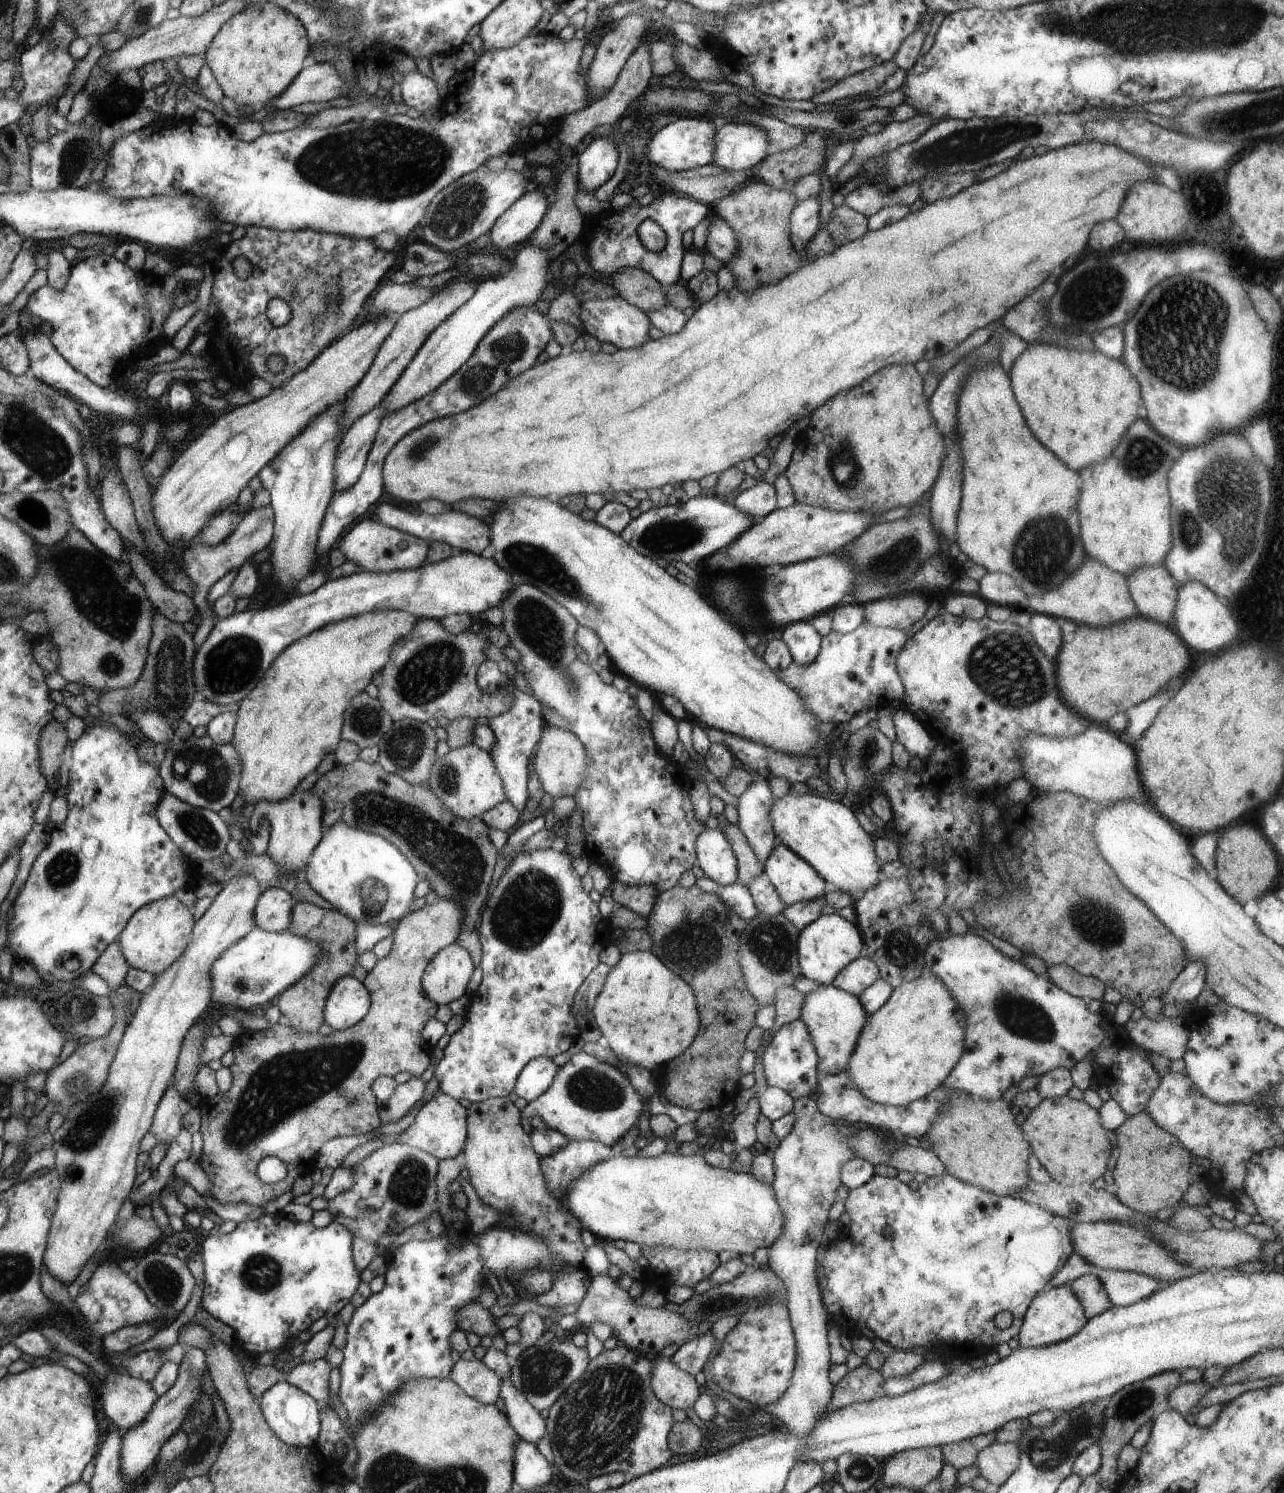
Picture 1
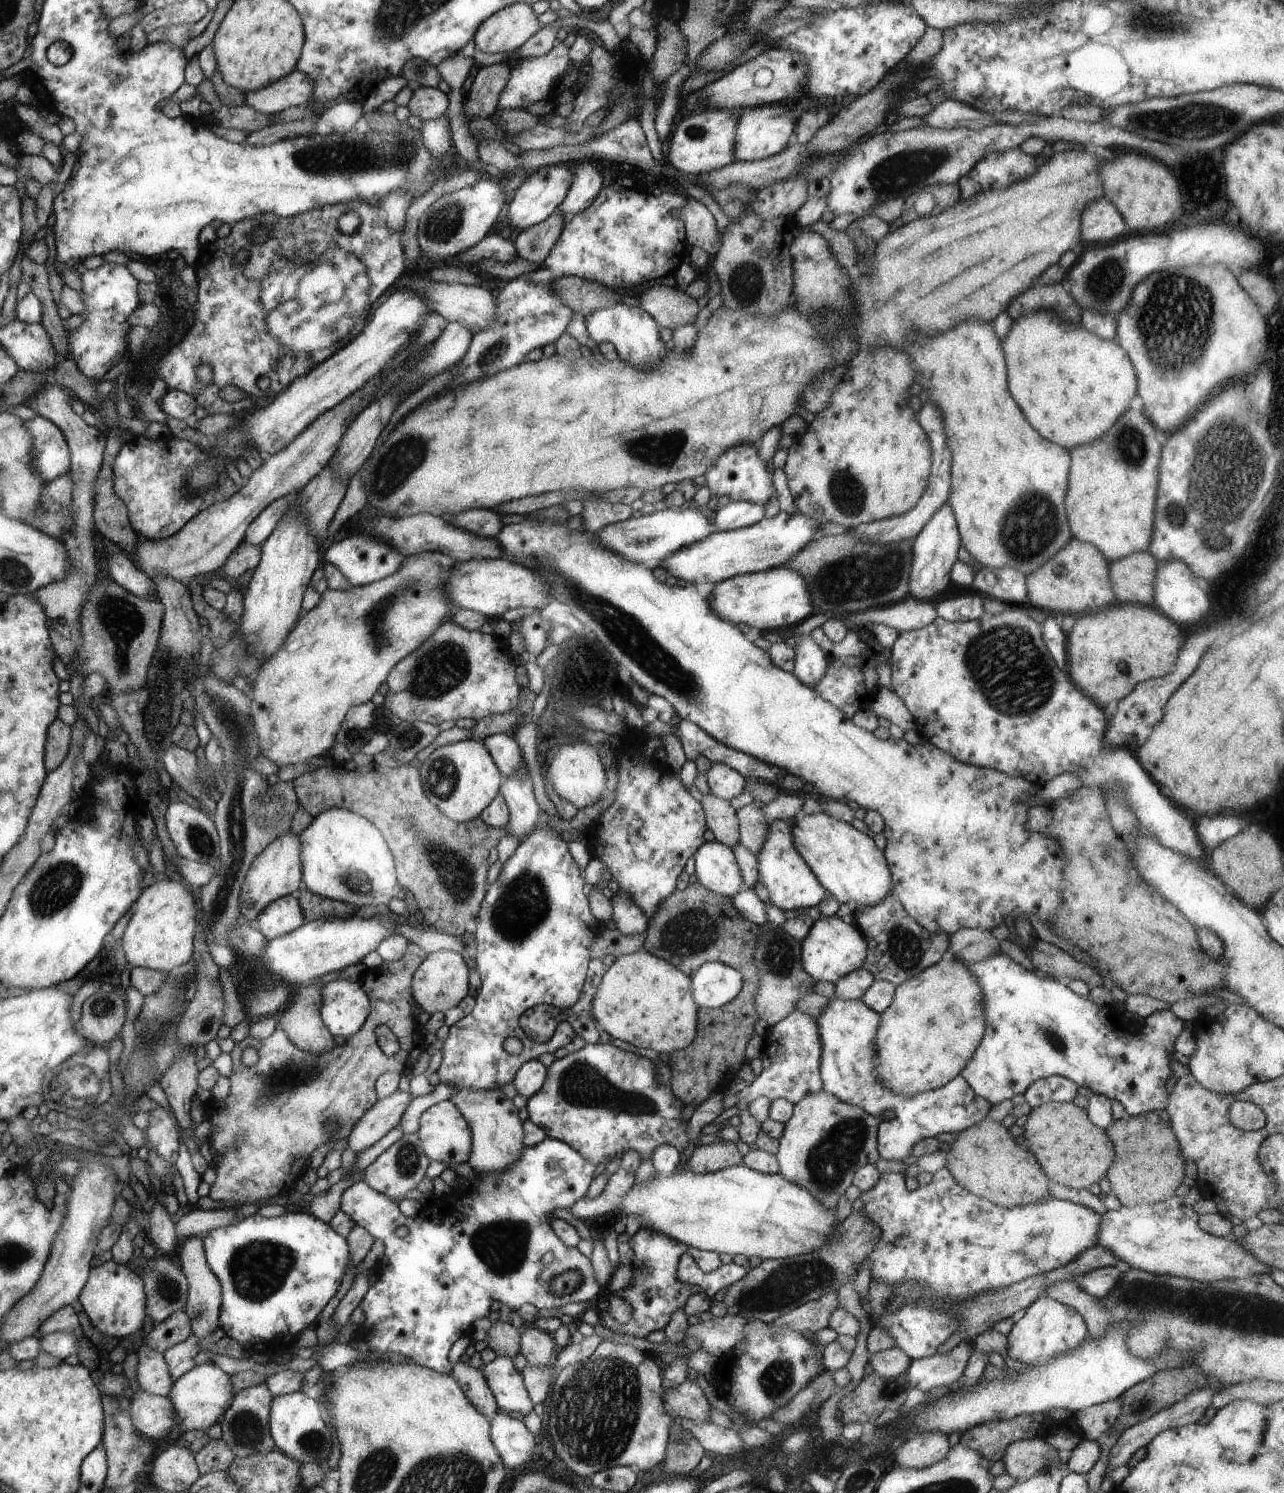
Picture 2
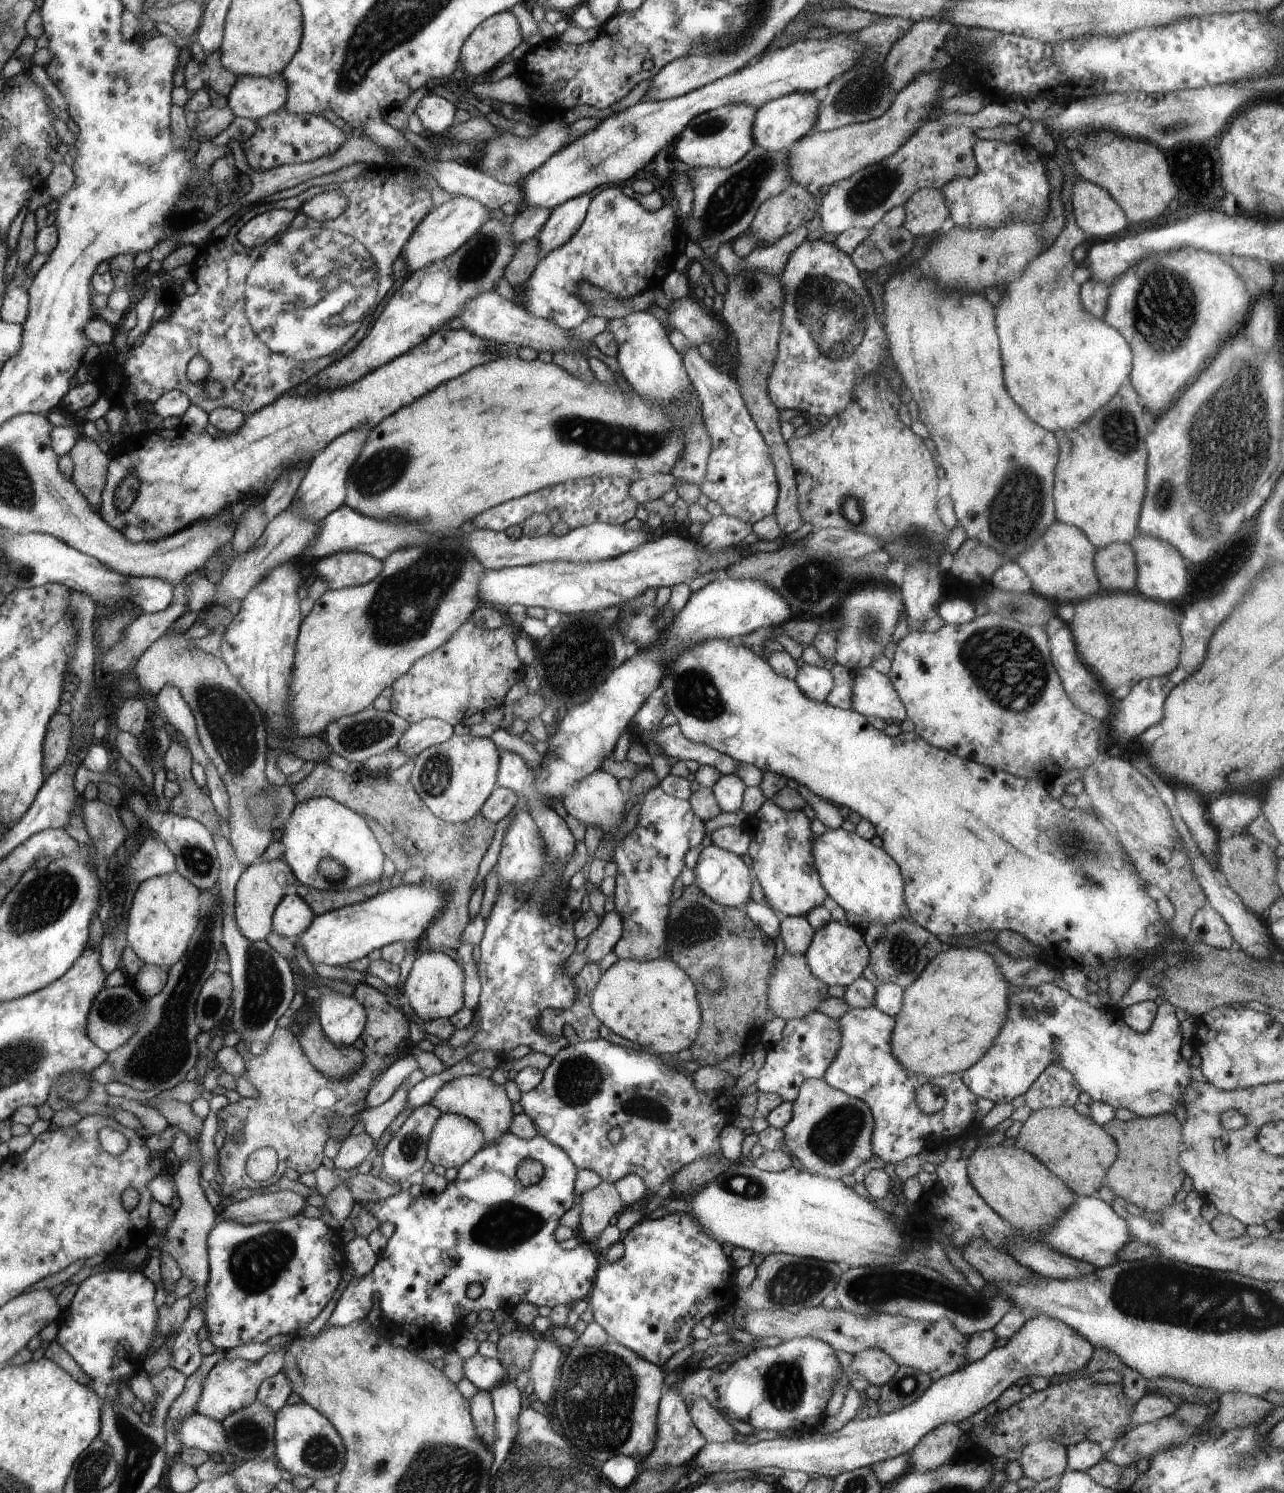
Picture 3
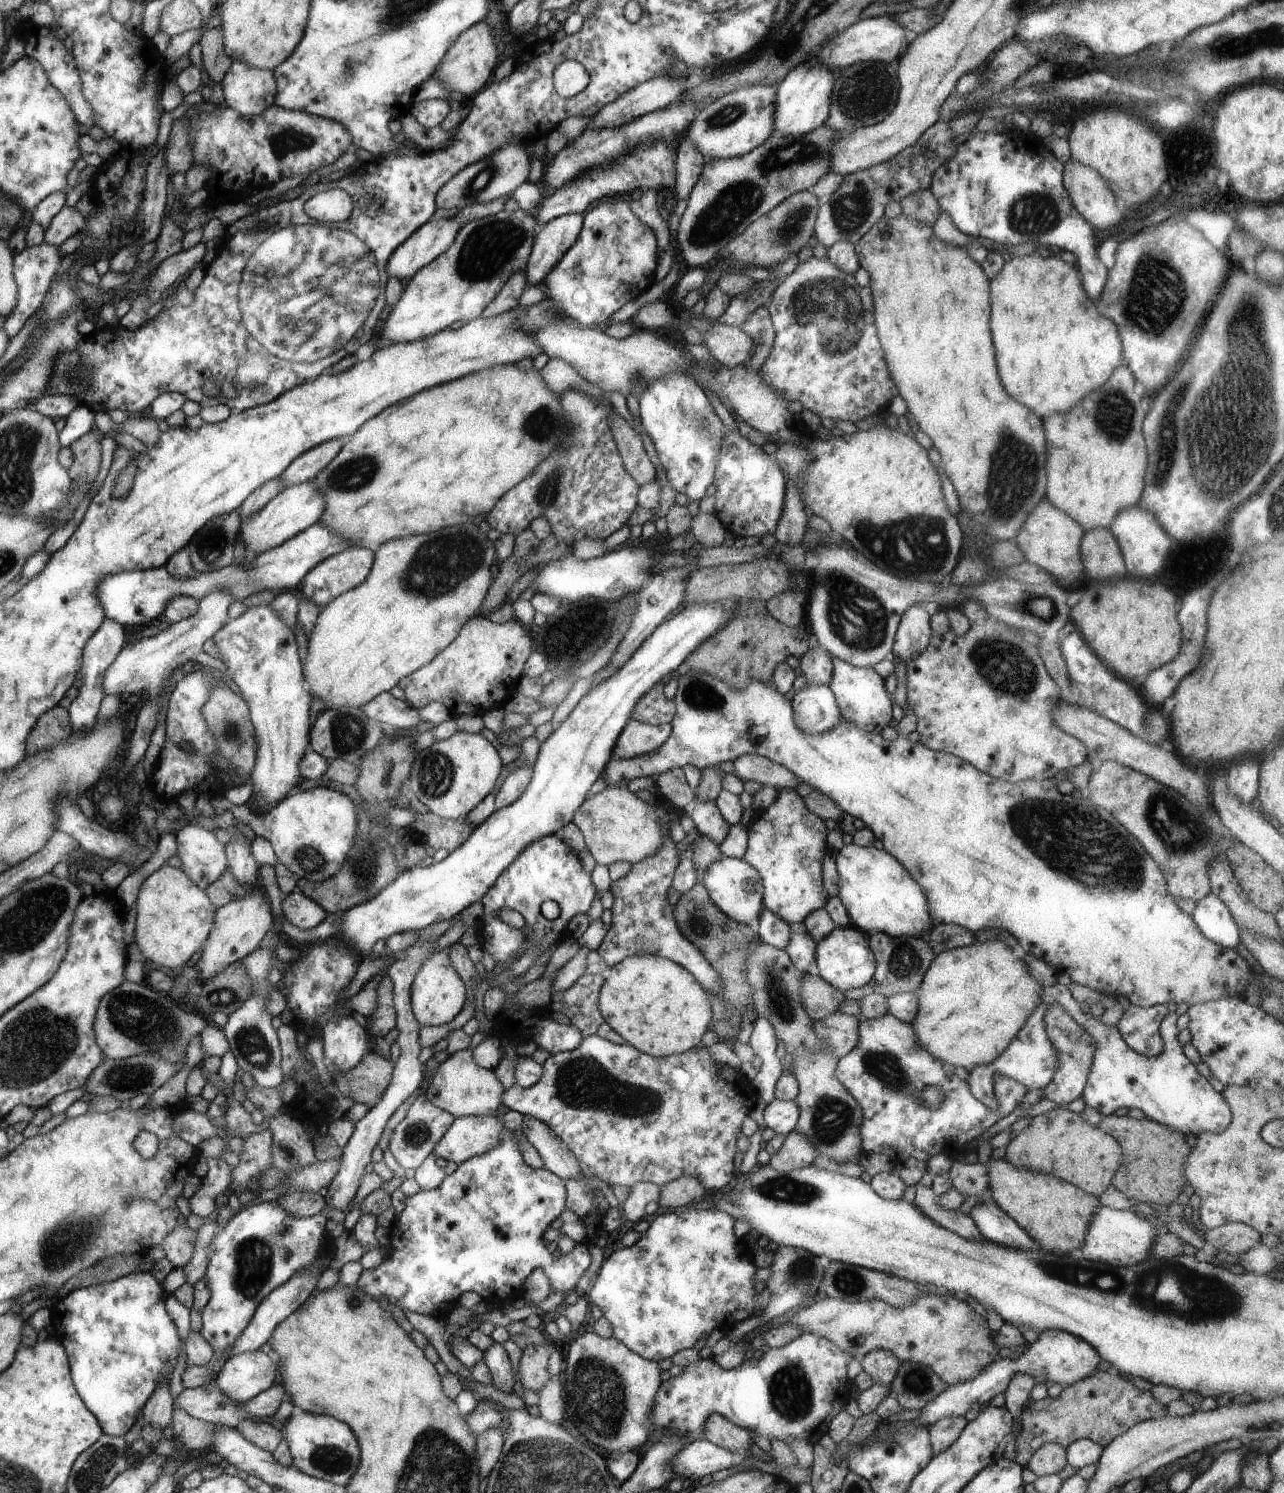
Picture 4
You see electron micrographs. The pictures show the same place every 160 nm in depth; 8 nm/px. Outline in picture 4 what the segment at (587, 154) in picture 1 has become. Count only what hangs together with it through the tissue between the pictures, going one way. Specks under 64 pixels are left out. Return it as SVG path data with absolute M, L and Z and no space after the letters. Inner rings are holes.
M573 214L562 215L540 227L524 270L528 286L542 286L547 275L576 244L582 225L583 216Z

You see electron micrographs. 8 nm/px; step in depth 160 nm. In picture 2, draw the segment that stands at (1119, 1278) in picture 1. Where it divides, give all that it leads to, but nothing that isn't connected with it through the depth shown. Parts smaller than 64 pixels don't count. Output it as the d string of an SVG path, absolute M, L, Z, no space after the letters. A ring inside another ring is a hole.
M1102 1267L1075 1276L1073 1281L1090 1296L1101 1299L1115 1287L1120 1277L1123 1278L1122 1272L1123 1267Z

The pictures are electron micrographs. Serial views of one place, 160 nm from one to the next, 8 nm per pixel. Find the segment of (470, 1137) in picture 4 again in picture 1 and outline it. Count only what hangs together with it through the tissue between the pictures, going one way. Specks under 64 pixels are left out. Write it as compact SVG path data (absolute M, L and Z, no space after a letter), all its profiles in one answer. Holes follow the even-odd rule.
M438 1092L430 1102L422 1104L414 1123L402 1134L398 1134L398 1144L418 1148L433 1155L439 1162L442 1159L454 1158L464 1149L466 1141L466 1110L457 1099Z

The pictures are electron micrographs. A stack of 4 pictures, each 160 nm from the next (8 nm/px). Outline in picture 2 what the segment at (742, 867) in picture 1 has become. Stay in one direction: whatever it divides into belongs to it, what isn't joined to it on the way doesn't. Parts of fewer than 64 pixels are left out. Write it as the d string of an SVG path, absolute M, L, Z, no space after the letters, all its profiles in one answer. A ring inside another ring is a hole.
M710 793L703 795L700 804L708 830L714 834L716 841L721 841L730 848L740 843L737 810L730 805L730 801Z

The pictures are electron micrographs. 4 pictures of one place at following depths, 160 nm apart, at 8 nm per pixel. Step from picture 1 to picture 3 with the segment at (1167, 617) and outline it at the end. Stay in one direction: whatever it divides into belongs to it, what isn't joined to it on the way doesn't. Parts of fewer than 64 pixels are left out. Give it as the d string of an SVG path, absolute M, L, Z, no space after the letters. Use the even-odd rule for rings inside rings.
M1112 543L1098 547L1093 561L1104 592L1127 593L1136 590L1135 554L1128 543Z

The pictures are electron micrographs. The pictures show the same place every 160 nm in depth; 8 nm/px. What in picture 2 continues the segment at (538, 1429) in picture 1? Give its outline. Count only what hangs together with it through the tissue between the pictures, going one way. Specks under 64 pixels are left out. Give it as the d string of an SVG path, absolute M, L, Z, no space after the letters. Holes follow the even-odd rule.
M497 1356L492 1362L483 1363L479 1369L502 1411L518 1411L526 1416L533 1410L535 1404L530 1400L522 1375L511 1358Z

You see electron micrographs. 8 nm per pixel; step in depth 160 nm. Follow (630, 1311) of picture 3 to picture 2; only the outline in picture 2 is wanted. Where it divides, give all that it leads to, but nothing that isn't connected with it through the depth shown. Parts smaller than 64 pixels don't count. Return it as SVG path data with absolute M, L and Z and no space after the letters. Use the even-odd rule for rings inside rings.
M640 1227L629 1238L628 1246L634 1252L634 1259L630 1264L633 1270L632 1280L625 1289L618 1290L613 1295L626 1298L630 1302L633 1308L632 1319L627 1324L619 1324L608 1315L604 1306L600 1304L597 1305L599 1310L598 1323L612 1333L622 1333L623 1335L630 1335L639 1339L646 1339L650 1332L664 1330L674 1311L678 1310L678 1308L683 1308L690 1296L694 1296L694 1294L698 1294L702 1290L701 1286L682 1282L678 1278L678 1263L683 1254L689 1254L696 1261L698 1268L706 1274L715 1271L723 1265L716 1251L703 1251L693 1246L685 1245L678 1239L653 1231L648 1227Z

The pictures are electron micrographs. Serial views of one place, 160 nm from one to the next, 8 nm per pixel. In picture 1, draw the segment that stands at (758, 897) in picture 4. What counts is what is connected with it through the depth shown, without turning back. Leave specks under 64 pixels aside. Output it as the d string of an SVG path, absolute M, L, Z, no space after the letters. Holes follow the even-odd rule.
M705 827L696 838L695 852L704 876L718 884L716 894L724 886L739 883L737 860L722 830Z

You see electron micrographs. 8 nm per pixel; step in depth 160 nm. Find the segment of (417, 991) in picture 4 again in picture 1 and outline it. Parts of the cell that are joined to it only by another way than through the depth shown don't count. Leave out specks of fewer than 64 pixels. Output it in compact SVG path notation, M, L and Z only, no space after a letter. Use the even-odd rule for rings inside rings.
M456 943L446 946L425 970L422 988L426 997L432 998L438 1007L462 998L472 970L474 962L462 946Z

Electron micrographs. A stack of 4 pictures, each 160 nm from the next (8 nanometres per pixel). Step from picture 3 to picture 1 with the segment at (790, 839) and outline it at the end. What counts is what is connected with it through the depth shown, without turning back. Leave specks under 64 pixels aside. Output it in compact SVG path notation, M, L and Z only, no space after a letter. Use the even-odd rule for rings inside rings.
M780 842L764 862L764 873L788 907L822 898L826 892L820 874Z

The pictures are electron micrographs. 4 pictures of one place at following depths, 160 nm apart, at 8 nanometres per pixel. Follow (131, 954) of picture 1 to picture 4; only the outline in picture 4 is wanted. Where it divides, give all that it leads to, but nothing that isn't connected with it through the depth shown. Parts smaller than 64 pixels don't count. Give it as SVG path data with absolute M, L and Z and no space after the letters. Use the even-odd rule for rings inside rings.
M166 864L144 879L136 903L134 942L144 958L164 968L184 969L200 953L213 928L214 902L183 871Z

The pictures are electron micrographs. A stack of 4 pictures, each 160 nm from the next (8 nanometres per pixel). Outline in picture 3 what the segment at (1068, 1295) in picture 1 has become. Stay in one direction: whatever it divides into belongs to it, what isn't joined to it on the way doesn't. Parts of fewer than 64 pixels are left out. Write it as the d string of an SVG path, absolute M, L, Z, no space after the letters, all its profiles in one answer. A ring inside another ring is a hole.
M1035 1315L1027 1318L1024 1327L1014 1336L1009 1335L1010 1340L1004 1347L994 1347L984 1358L964 1365L954 1374L933 1381L928 1390L911 1405L902 1410L886 1413L879 1417L861 1418L856 1416L848 1421L840 1430L823 1435L818 1431L795 1435L792 1439L781 1437L777 1440L758 1441L757 1443L744 1443L730 1441L729 1443L706 1443L689 1462L692 1468L697 1468L704 1477L715 1472L736 1472L736 1470L756 1471L762 1466L772 1466L785 1470L801 1470L806 1475L820 1474L822 1476L835 1477L844 1471L853 1471L862 1467L869 1467L872 1463L894 1458L896 1455L911 1451L931 1430L944 1423L959 1423L969 1416L980 1412L988 1404L992 1404L997 1398L1011 1386L1017 1384L1018 1379L1026 1377L1044 1377L1051 1379L1052 1376L1065 1376L1082 1371L1090 1362L1095 1347L1090 1344L1077 1330L1063 1322L1056 1321L1045 1315Z

